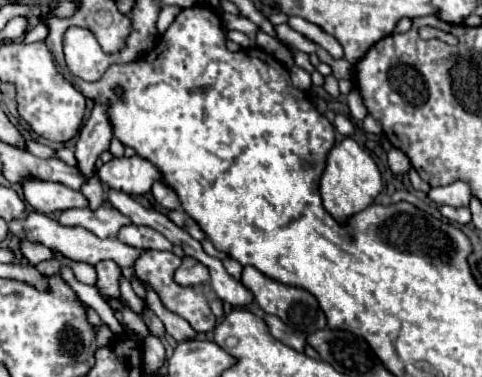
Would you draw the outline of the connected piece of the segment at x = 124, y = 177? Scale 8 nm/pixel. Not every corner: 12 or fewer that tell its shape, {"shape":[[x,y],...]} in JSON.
{"shape":[[116,157],[98,177],[116,191],[146,195],[162,173],[148,159]]}

